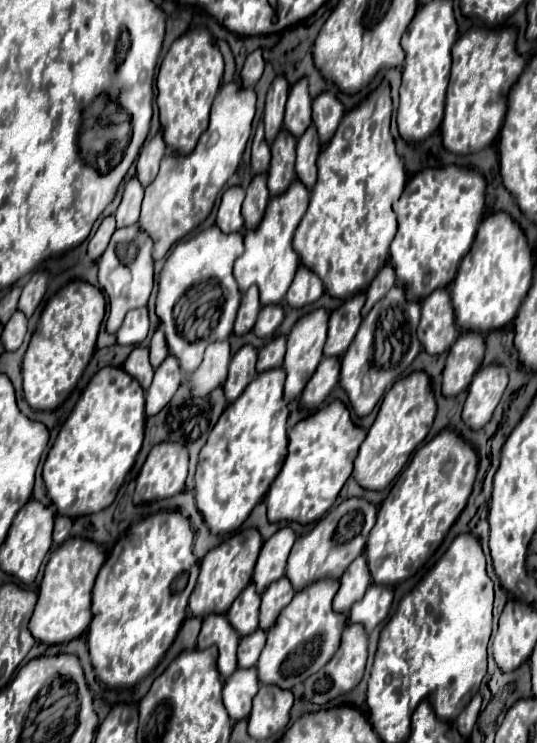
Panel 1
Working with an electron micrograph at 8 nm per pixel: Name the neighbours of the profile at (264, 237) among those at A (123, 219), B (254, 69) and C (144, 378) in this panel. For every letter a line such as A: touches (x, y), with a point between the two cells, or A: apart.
A: apart
B: apart
C: apart

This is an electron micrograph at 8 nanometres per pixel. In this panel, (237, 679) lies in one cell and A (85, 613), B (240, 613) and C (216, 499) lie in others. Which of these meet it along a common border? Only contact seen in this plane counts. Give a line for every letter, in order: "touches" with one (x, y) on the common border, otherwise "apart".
A: apart
B: apart
C: apart

